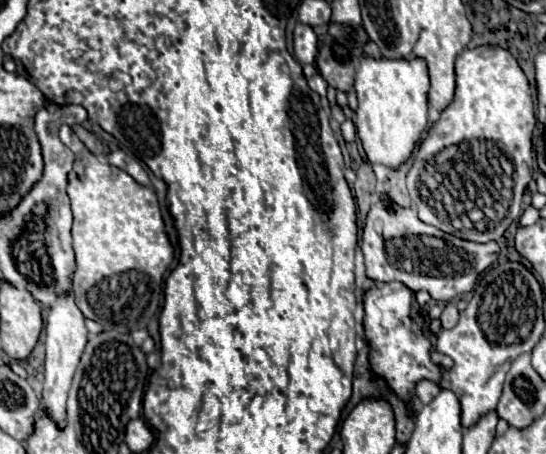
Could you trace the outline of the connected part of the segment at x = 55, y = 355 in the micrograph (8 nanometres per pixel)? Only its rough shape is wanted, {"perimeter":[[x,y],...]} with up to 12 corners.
{"perimeter":[[73,293],[47,319],[41,411],[65,427],[87,327]]}

